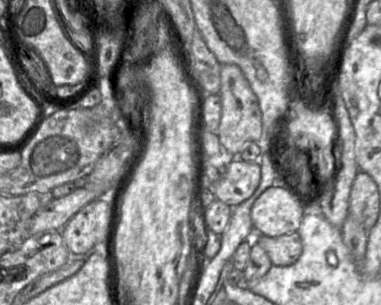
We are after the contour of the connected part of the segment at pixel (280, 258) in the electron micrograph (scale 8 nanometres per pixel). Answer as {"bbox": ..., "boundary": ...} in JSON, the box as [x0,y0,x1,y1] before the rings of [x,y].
{"bbox":[253,232,303,266],"boundary":[[[298,232],[279,237],[269,237],[255,234],[253,241],[258,242],[267,252],[275,266],[289,266],[294,264],[303,252],[302,240]]]}

